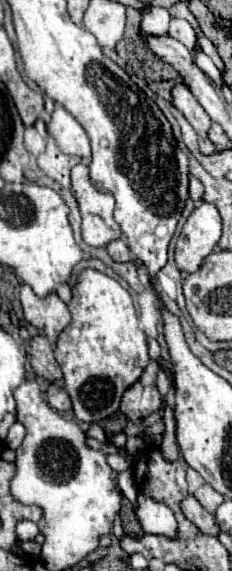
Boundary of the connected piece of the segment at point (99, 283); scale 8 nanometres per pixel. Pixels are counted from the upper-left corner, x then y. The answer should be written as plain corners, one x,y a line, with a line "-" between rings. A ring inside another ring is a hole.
97,270
81,272
79,282
73,286
69,312
73,316
69,328
77,330
65,328
61,332
55,358
61,366
65,390
71,396
77,420
99,422
119,410
123,392
141,378
149,364
145,332
137,326
131,294
117,280

